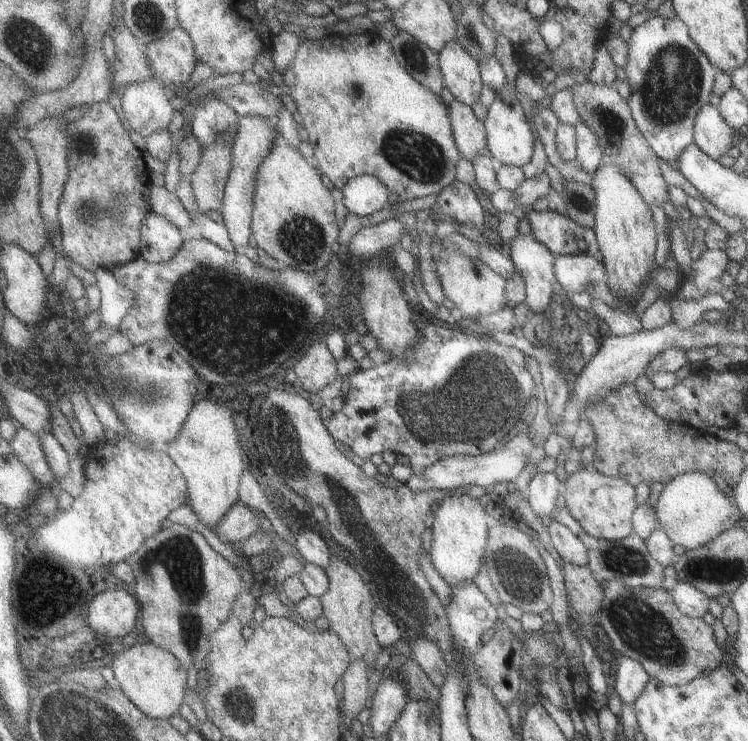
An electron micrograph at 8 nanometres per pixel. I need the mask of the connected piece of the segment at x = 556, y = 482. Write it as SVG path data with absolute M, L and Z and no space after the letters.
M554 471L536 473L529 481L524 494L528 507L532 507L540 518L550 517L555 510L555 502L561 492L562 482Z

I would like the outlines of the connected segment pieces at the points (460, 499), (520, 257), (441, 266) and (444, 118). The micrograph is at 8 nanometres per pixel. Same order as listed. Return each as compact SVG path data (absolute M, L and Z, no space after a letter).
M455 489L446 491L447 495L439 501L439 508L434 512L433 540L429 555L438 574L453 587L472 581L472 578L478 574L482 566L482 558L485 558L484 546L486 546L486 532L489 530L486 526L486 510L477 498L460 495L458 492L450 494L449 491L455 491Z
M518 233L510 243L510 258L515 268L525 280L525 299L523 300L533 313L548 310L550 302L556 299L552 284L554 255L532 235L520 236Z
M441 250L440 258L433 261L445 298L449 298L454 306L460 309L464 318L476 319L480 315L489 315L506 308L505 288L507 280L480 259L466 255L450 255Z
M328 34L319 40L307 40L302 38L300 48L296 59L288 70L284 72L283 79L285 84L290 87L292 97L298 104L298 111L303 118L304 126L309 132L309 142L315 150L314 162L320 171L334 182L337 189L342 190L353 178L362 175L374 175L388 186L392 193L401 196L402 201L411 201L414 198L438 194L456 182L456 168L461 160L460 150L457 148L456 137L453 132L452 121L449 117L449 107L444 103L441 96L436 96L425 84L422 84L413 73L401 63L396 56L393 44L389 40L380 38L380 36L370 36L370 34L361 35L333 35Z

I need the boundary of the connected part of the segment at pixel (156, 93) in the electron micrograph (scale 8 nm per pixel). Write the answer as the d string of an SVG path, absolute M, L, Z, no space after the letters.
M154 78L131 84L122 95L122 111L131 127L148 138L155 132L166 130L176 114L172 104L174 91Z

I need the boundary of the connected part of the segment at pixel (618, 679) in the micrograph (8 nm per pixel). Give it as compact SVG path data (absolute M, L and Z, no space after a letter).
M622 657L618 660L618 668L616 668L616 675L613 676L610 689L624 703L632 706L633 702L642 694L649 680L648 673L639 662L628 657Z

